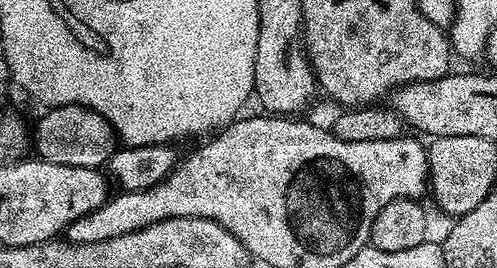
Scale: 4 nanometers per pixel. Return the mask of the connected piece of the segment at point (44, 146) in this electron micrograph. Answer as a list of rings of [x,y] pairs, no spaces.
[[[64,105],[43,110],[38,128],[32,131],[32,147],[37,158],[47,159],[56,165],[105,168],[116,150],[114,127],[100,113],[87,107]]]

